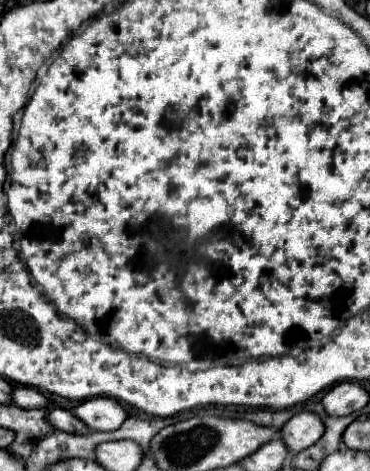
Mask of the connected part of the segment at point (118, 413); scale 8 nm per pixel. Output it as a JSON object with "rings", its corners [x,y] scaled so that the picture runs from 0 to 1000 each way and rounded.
{"rings":[[[273,841],[219,854],[203,866],[203,883],[246,913],[295,917],[295,913],[316,913],[338,896],[343,875],[316,849]]]}

